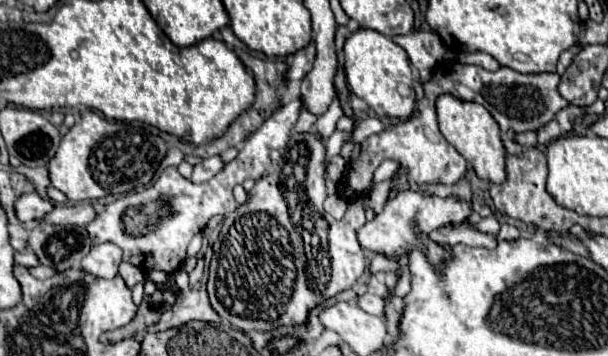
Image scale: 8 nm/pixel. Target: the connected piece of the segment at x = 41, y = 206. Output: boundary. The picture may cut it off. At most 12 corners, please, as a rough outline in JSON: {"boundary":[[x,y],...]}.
{"boundary":[[36,193],[16,199],[22,223],[42,219],[54,205]]}

